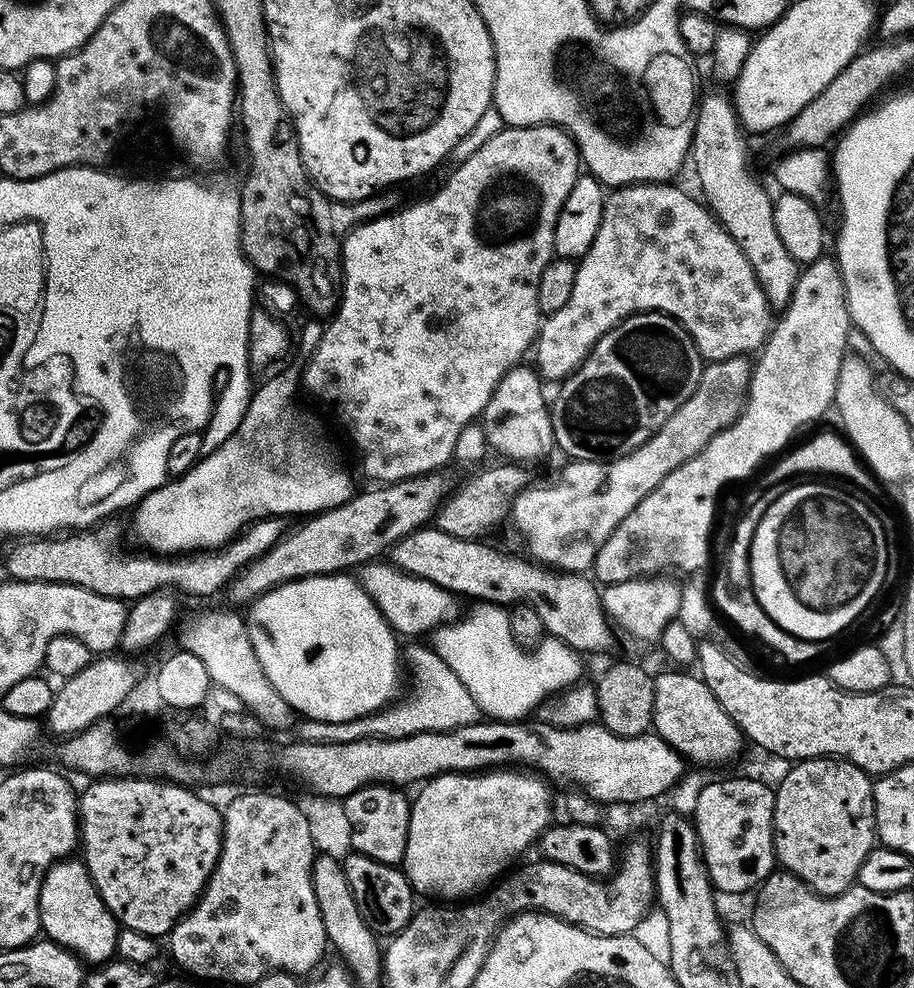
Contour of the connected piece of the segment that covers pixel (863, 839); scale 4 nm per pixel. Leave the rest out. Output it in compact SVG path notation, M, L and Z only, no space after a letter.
M821 758L819 760L801 760L793 763L792 768L780 780L780 785L775 785L776 801L774 802L774 818L772 819L772 836L776 840L776 859L781 869L793 872L799 880L805 880L814 891L821 896L837 896L853 887L860 875L862 862L877 847L876 835L876 797L874 795L874 780L867 772L863 772L858 766L854 766L849 760L837 760L835 758Z

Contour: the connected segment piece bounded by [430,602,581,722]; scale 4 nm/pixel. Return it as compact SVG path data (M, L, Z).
M480 602L472 607L476 608L469 610L465 620L456 618L441 623L431 633L430 646L438 658L458 674L462 686L470 690L485 717L523 721L527 712L533 713L548 697L563 692L581 679L581 657L570 645L555 638L544 638L531 650L521 648L512 640L508 612L501 605Z

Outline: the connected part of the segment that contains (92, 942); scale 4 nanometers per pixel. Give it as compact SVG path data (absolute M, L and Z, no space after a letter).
M83 859L59 860L44 875L40 891L40 927L47 939L69 948L88 966L107 964L116 956L116 916L102 902Z

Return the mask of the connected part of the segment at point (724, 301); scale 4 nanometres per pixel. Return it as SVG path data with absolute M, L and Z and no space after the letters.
M665 182L663 184L626 184L622 188L611 189L605 195L604 205L602 206L602 220L598 226L598 234L594 234L594 242L590 250L581 256L576 266L576 277L574 278L574 291L570 294L570 299L566 301L566 306L558 310L553 316L547 317L541 323L540 331L534 341L534 353L536 352L536 362L534 368L541 381L556 380L562 382L569 374L579 366L582 361L590 354L590 350L620 320L625 320L633 312L664 312L667 316L673 316L675 320L690 334L694 342L696 352L704 355L705 361L729 360L735 356L747 357L748 352L755 353L764 347L765 340L768 339L768 333L771 332L774 323L774 309L769 304L746 254L730 238L730 234L721 226L720 221L712 215L711 211L699 199L687 196L680 188L675 188L675 183Z

